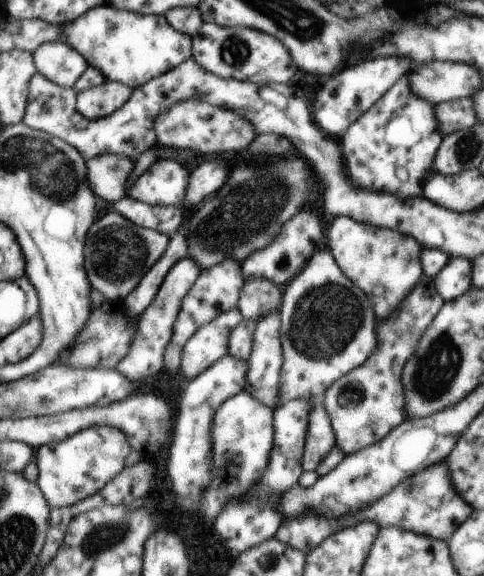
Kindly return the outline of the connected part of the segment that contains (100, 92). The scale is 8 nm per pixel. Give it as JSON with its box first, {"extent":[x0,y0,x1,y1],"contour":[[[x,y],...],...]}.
{"extent":[76,81,133,120],"contour":[[[105,81],[102,85],[77,92],[76,107],[86,120],[100,120],[120,109],[132,95],[133,89],[118,82]]]}

